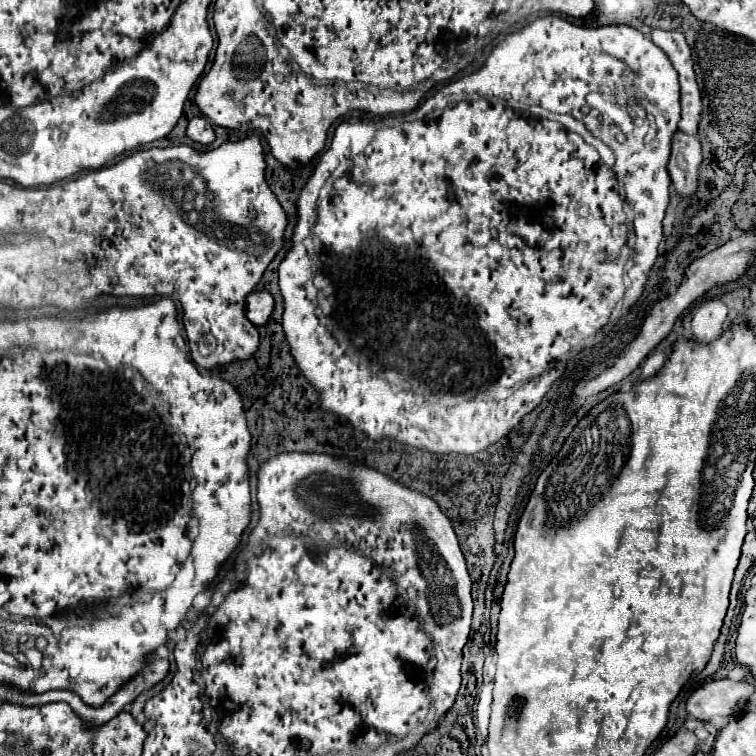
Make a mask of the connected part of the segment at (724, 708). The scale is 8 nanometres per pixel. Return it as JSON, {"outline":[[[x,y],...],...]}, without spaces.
{"outline":[[[711,681],[691,693],[685,711],[699,721],[711,721],[713,717],[733,717],[747,703],[751,693],[753,687],[743,681]]]}

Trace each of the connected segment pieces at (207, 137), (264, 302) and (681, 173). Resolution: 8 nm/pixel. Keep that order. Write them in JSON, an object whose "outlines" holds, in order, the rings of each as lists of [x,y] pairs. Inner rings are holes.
{"outlines":[[[[197,117],[197,119],[191,119],[189,121],[189,127],[187,127],[187,137],[199,145],[209,145],[215,141],[215,131],[211,127],[209,121]]],[[[255,291],[247,297],[247,319],[253,325],[265,325],[273,311],[273,297],[269,291]]],[[[675,131],[669,157],[669,175],[679,195],[689,197],[697,189],[697,171],[701,163],[701,143],[695,135]]]]}

